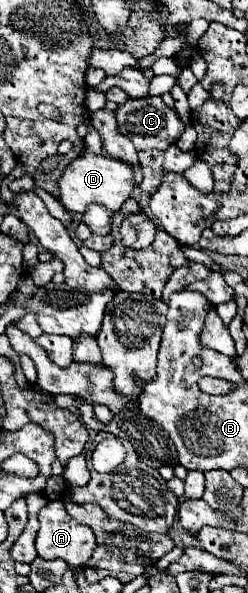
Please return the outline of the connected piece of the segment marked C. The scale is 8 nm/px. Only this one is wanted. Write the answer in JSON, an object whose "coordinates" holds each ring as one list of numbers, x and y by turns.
{"coordinates":[[140,97,140,99,128,99,124,105,116,111,118,129,120,133,128,135,128,139,134,143,138,151,146,149,168,149,184,131,184,123,176,115,174,109,170,109,160,97]]}

